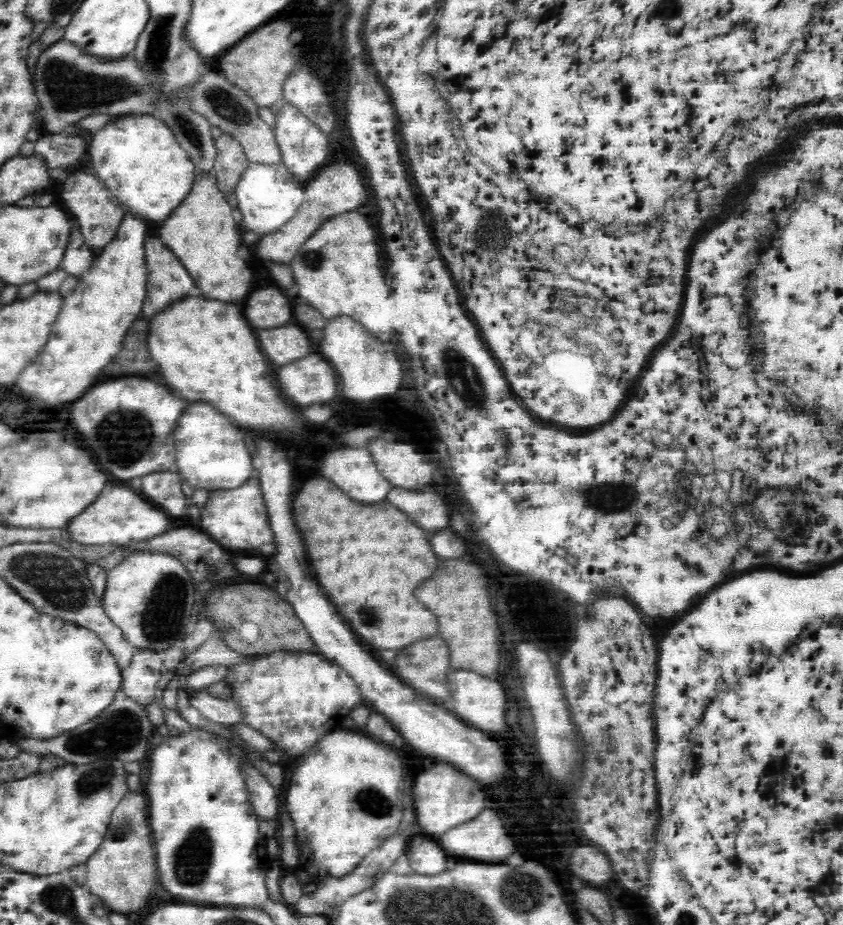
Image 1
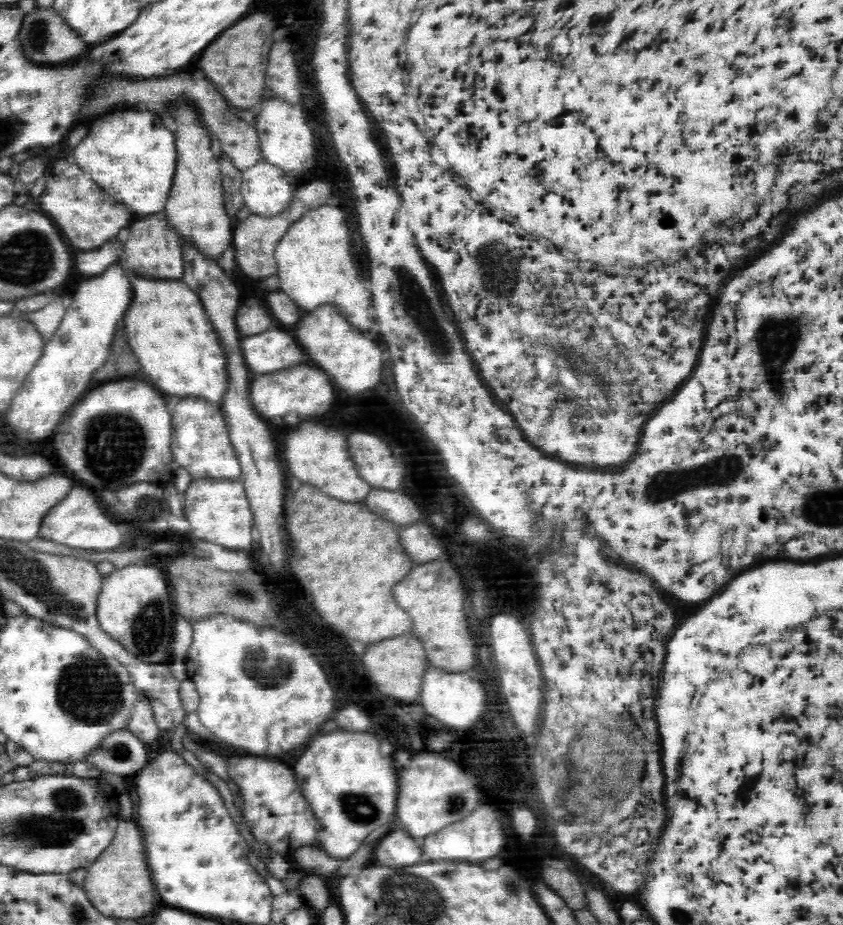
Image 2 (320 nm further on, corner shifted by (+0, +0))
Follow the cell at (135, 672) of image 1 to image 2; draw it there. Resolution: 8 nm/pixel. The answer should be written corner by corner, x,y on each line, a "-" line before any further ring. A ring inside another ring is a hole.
139,696
127,726
130,733
144,743
144,747
152,746
160,738
160,729
150,708
147,700

